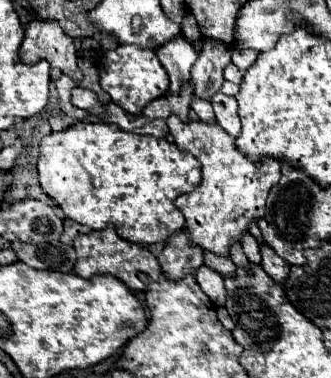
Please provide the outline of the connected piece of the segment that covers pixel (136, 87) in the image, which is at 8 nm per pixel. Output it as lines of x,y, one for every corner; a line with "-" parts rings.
116,47
114,51
108,51
102,57
98,69
102,89
112,97
112,101
118,107
122,107
132,115
140,115
142,107
148,101
162,97
168,89
168,75
154,51
142,51
138,47

